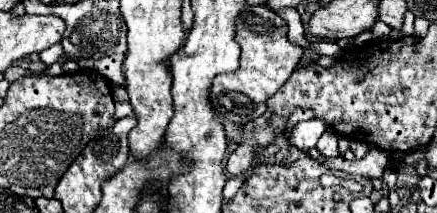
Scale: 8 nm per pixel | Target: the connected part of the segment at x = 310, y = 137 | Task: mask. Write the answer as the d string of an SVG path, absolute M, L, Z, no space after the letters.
M313 118L313 120L309 120L309 122L299 122L299 124L295 124L295 128L291 130L291 138L289 138L289 142L293 144L293 146L297 146L299 150L309 150L309 148L313 148L315 144L317 144L317 140L319 140L319 136L323 134L327 130L327 124L323 122L323 120L319 120L319 118Z

